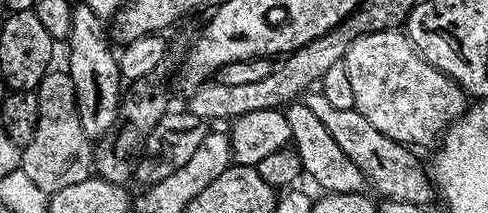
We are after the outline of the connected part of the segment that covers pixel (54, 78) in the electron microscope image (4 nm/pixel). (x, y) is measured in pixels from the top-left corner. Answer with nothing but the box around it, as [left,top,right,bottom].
[20,68,94,195]

